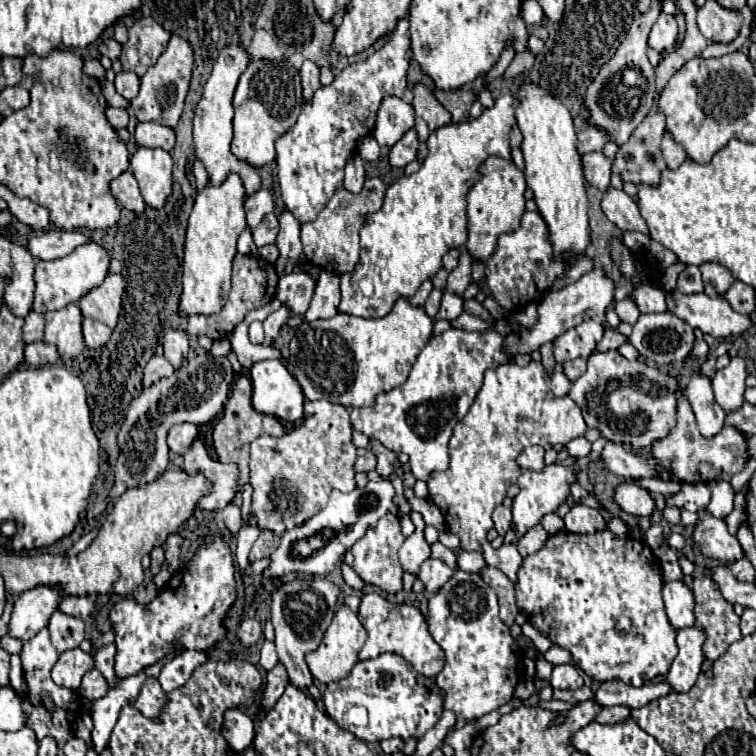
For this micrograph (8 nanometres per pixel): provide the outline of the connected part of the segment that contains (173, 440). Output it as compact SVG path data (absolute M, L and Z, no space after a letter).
M179 423L179 425L173 425L169 429L169 433L167 433L167 445L169 445L169 449L173 453L183 455L191 447L191 443L193 443L193 439L197 435L199 433L197 433L195 425L191 425L191 423Z

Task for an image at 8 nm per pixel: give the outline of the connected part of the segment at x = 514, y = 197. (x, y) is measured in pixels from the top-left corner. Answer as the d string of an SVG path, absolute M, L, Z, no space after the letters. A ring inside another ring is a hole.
M491 157L481 165L481 179L473 185L467 195L467 243L469 255L483 265L497 249L497 237L501 233L513 233L519 229L521 217L525 213L525 175L515 167L513 161Z

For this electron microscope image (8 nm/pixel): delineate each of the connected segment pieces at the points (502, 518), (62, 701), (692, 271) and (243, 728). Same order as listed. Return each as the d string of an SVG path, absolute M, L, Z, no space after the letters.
M499 505L499 507L493 511L493 523L495 523L497 533L499 533L501 537L505 537L505 533L513 527L513 515L511 515L511 509Z
M43 627L33 639L23 643L21 659L23 659L23 677L25 677L25 683L27 683L27 693L21 697L25 723L27 723L27 727L31 727L35 731L37 739L53 737L57 741L57 747L61 749L73 737L71 725L73 725L73 721L75 721L75 717L81 709L81 703L79 703L73 689L59 687L51 679L51 669L57 663L59 653L49 639L47 627Z
M687 265L679 277L677 277L677 291L679 293L685 293L685 295L691 295L691 293L703 293L703 279L701 279L701 273L699 273L699 267L695 265Z
M227 709L223 717L223 737L237 753L243 753L245 749L249 749L255 737L251 717L239 709Z

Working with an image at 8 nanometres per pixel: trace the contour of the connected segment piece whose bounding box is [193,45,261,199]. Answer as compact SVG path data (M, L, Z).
M237 45L225 47L219 53L219 59L217 59L217 63L211 71L211 77L205 85L203 97L201 97L201 101L195 109L195 121L193 121L195 155L203 163L205 171L209 175L209 183L211 185L221 185L227 179L229 173L237 173L243 181L245 199L261 189L261 179L259 179L257 171L251 165L247 165L247 163L243 163L243 161L239 161L231 155L229 143L231 143L231 135L233 135L233 105L231 105L231 99L233 99L239 75L245 71L247 65L249 65L249 55L247 55L245 49L241 49Z

